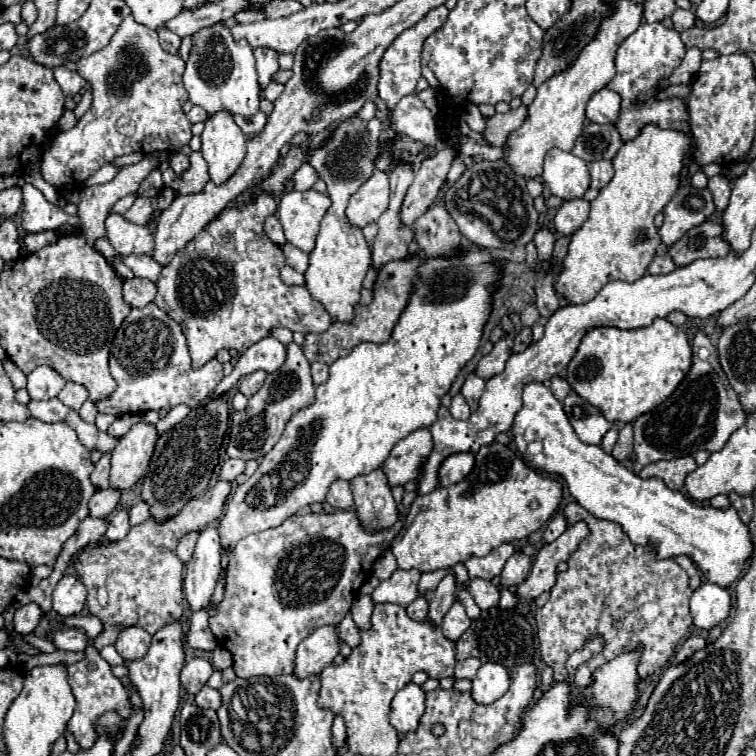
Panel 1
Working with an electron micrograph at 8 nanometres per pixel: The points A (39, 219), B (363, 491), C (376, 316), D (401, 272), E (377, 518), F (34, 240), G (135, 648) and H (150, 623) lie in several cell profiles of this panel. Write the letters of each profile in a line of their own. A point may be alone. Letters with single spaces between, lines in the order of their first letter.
A
B E
C D
F
G
H

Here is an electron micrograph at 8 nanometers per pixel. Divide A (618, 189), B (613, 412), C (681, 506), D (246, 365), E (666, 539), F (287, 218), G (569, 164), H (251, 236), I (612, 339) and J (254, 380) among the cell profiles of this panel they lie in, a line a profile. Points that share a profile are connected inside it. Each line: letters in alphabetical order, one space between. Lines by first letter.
A
B I
C E
D
F
G
H
J

